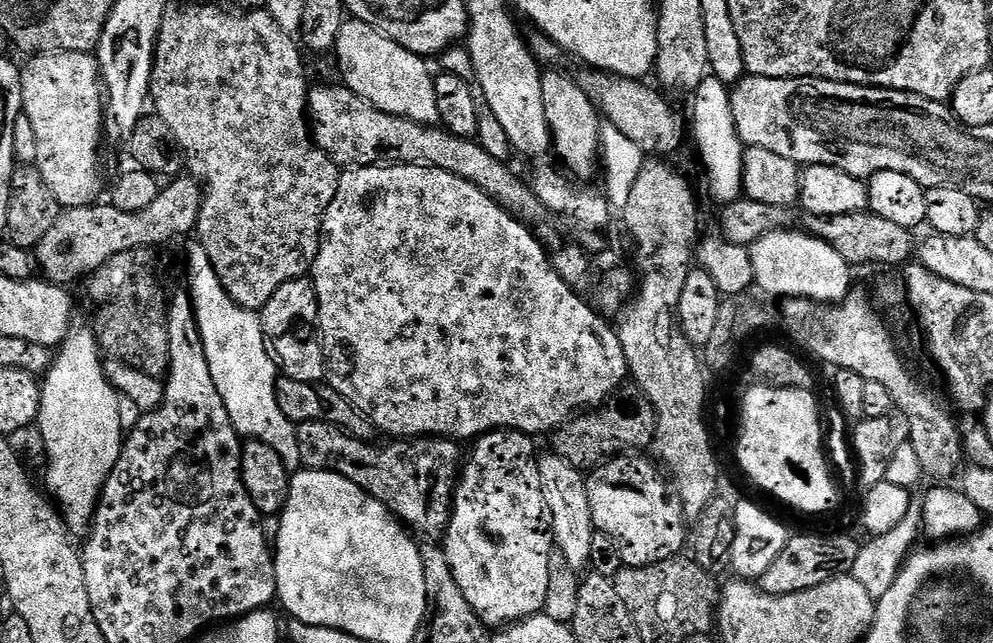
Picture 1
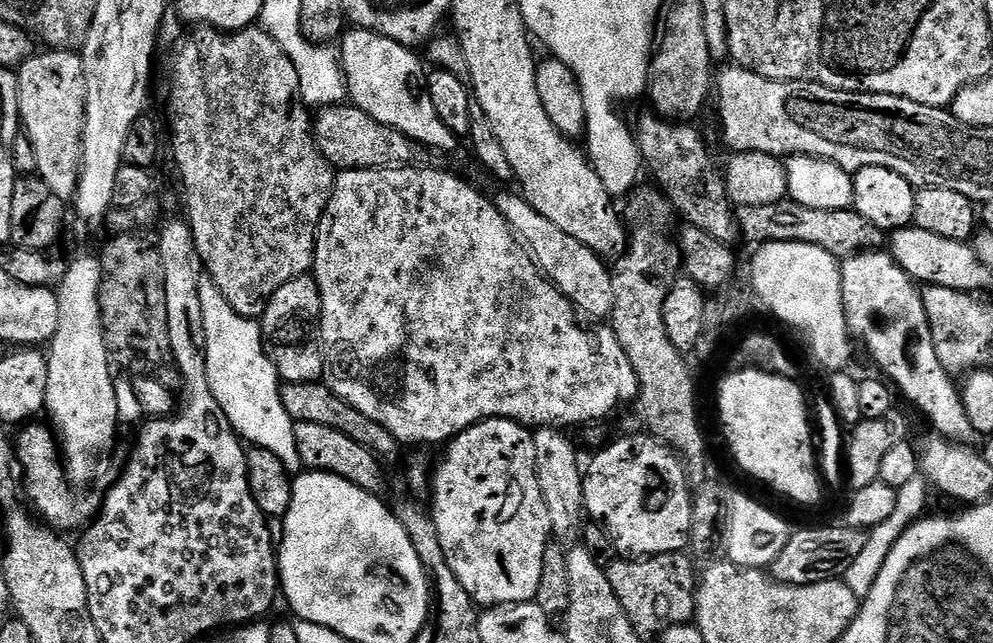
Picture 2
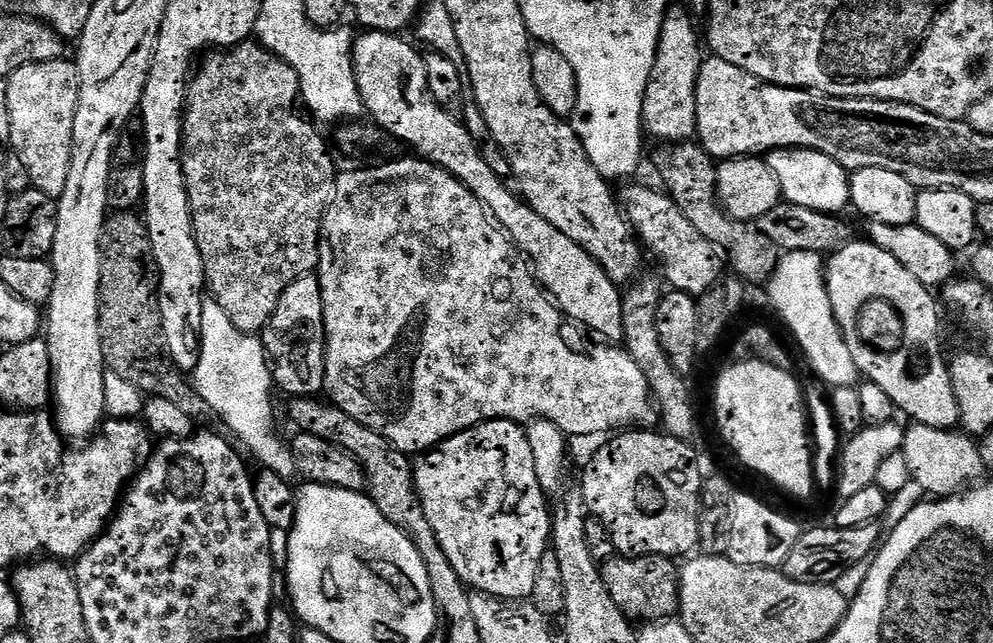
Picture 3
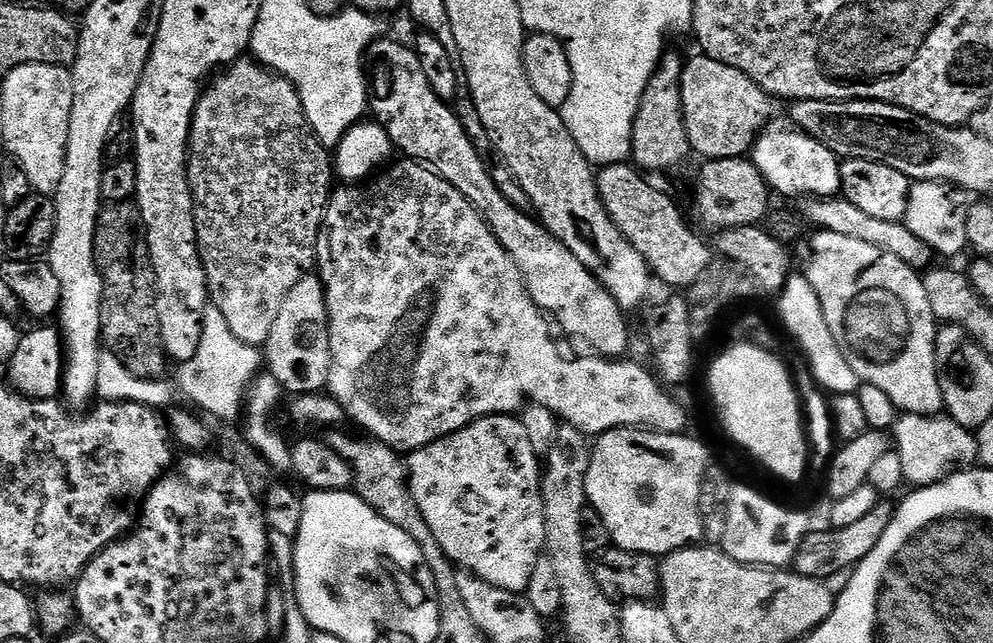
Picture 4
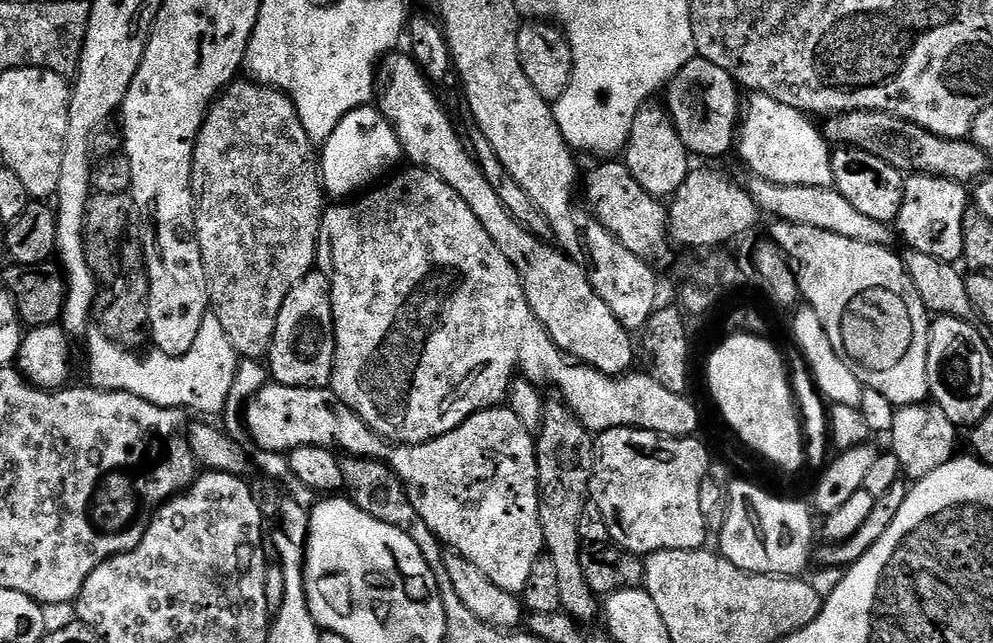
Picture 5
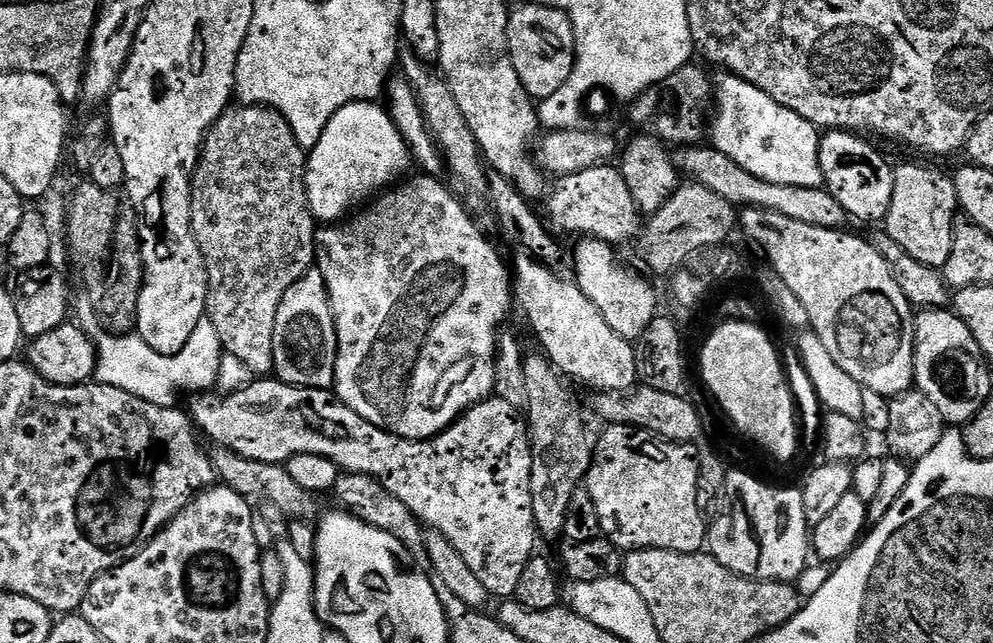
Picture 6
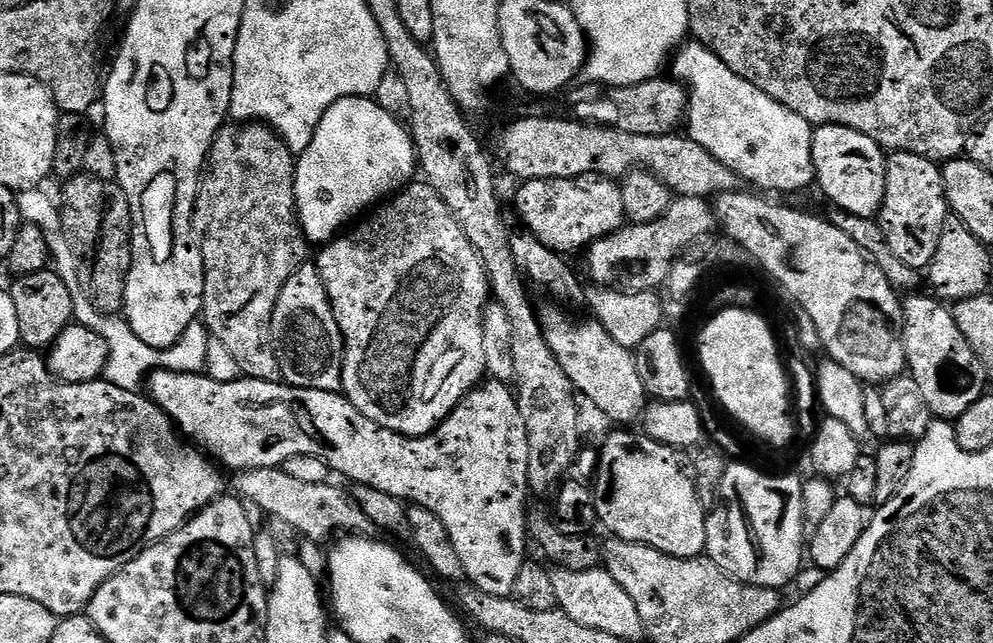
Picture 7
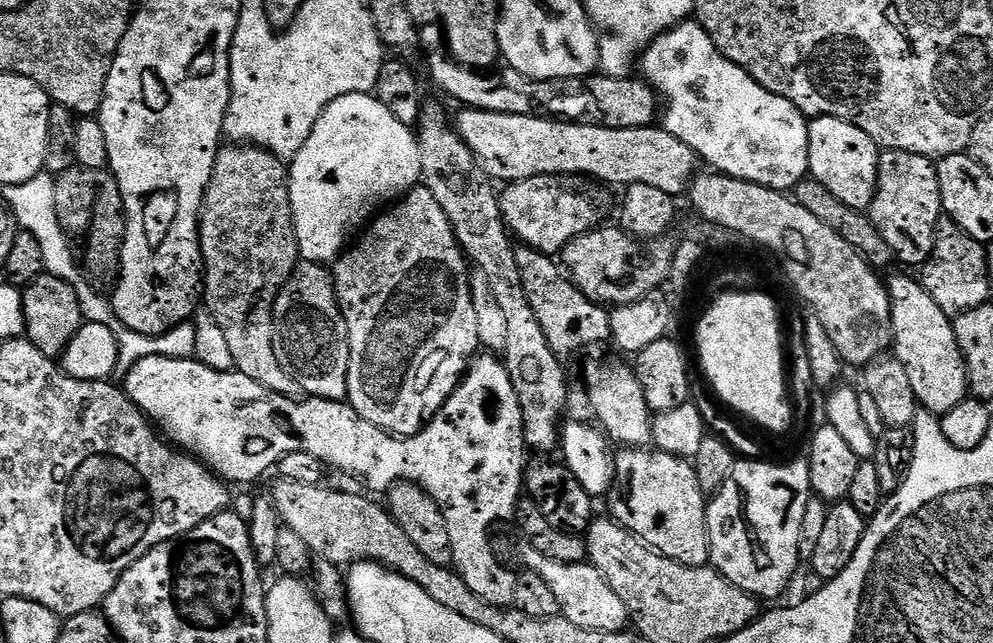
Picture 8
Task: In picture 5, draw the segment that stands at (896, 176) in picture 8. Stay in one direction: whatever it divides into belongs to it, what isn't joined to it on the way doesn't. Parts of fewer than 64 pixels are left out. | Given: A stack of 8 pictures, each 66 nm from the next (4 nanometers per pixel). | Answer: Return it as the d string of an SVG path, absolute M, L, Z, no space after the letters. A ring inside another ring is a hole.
M912 174L904 181L904 197L894 224L904 235L907 247L914 252L930 254L942 262L956 262L964 252L964 219L970 207L970 192L957 180L941 176Z

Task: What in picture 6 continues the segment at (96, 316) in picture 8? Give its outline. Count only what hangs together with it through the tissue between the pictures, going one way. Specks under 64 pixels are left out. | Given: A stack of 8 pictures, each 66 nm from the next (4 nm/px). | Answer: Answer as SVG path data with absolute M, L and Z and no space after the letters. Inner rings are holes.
M84 306L78 317L81 328L96 347L95 383L114 386L118 390L126 390L146 402L154 402L163 408L173 407L176 392L192 392L200 394L205 390L217 387L219 366L225 356L222 342L218 338L218 330L214 330L214 322L202 319L194 326L194 334L190 334L190 342L182 346L182 350L173 356L158 354L158 350L150 350L139 334L115 336L107 332L101 317L91 312L91 307Z

